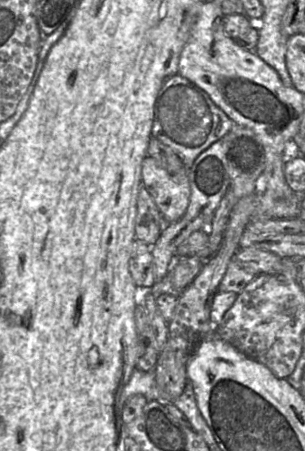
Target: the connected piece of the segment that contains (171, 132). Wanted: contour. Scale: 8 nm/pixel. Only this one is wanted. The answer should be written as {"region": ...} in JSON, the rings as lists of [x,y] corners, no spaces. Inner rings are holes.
{"region":[[[175,74],[160,89],[152,124],[152,137],[170,147],[190,168],[198,155],[226,135],[235,124],[198,85]]]}

